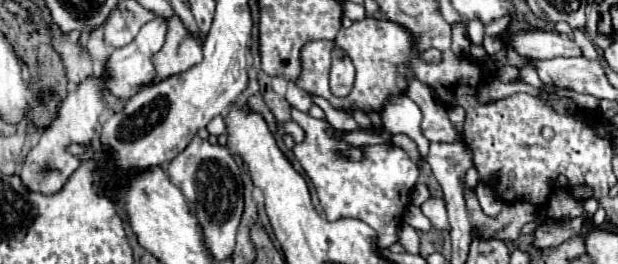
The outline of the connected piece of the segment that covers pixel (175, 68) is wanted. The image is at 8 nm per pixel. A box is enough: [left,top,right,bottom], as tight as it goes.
[154,16,202,80]

